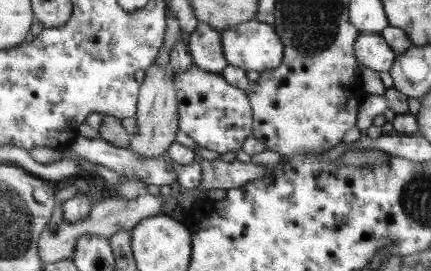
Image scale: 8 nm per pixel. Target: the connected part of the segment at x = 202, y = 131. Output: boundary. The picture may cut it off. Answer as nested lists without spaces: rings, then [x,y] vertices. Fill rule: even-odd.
[[[190,66],[185,72],[174,72],[177,98],[180,103],[180,129],[198,147],[222,154],[242,150],[244,141],[253,135],[253,107],[248,91],[235,87],[222,75],[211,74],[198,66]]]

